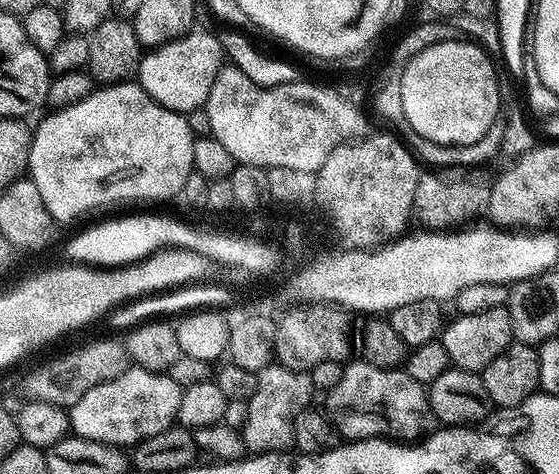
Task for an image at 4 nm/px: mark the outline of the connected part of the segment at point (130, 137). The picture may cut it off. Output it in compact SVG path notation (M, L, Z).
M122 82L98 87L90 96L83 98L83 102L77 102L75 106L50 111L48 114L50 116L43 117L38 128L32 129L27 172L35 182L35 186L39 186L39 198L43 198L43 202L54 221L77 220L84 212L89 212L92 208L101 208L104 204L117 204L120 200L169 200L172 196L174 198L180 197L187 178L195 171L193 166L193 141L195 137L193 131L189 129L188 119L182 113L172 112L159 106L159 102L155 102L144 92L140 83Z

